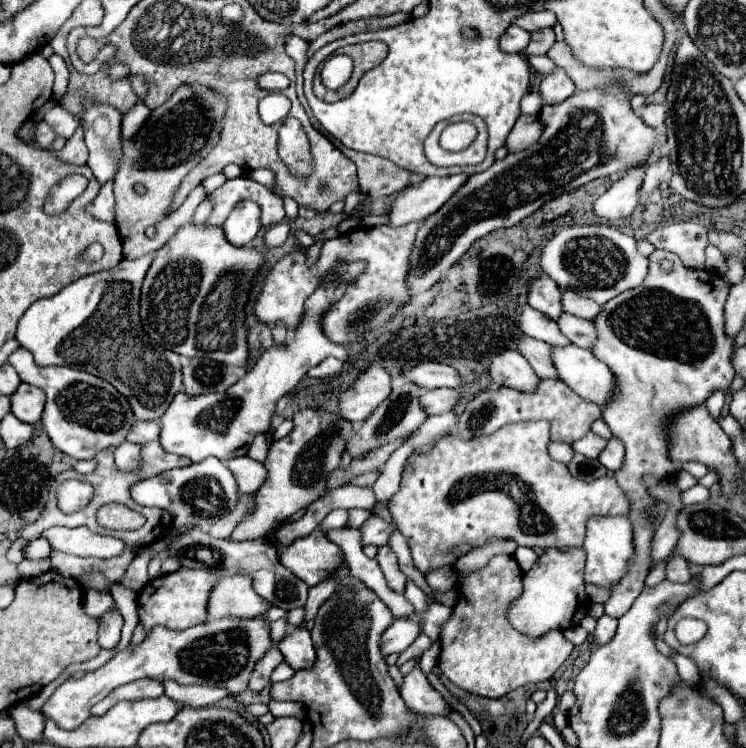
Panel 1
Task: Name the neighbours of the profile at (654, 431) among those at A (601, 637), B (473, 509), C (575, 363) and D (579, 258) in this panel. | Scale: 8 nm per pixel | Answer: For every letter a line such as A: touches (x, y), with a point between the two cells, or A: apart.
A: touches (610, 616)
B: touches (625, 494)
C: touches (610, 373)
D: touches (633, 287)

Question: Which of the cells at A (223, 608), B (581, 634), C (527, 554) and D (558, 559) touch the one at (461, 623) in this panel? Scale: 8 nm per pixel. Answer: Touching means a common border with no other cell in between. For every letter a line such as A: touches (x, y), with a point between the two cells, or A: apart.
A: apart
B: touches (567, 638)
C: touches (517, 563)
D: touches (513, 626)

